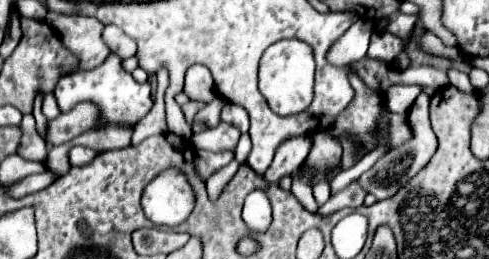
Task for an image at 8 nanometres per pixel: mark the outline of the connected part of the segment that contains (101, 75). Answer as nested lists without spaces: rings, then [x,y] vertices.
[[[109,54],[105,58],[105,62],[93,70],[77,70],[69,76],[63,76],[55,88],[55,96],[59,102],[61,112],[69,112],[69,108],[73,108],[79,102],[85,100],[93,100],[99,108],[101,108],[101,122],[103,124],[137,124],[153,106],[151,100],[151,88],[149,84],[139,84],[129,72],[123,70],[121,66],[121,58],[117,54]]]

